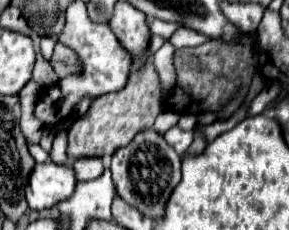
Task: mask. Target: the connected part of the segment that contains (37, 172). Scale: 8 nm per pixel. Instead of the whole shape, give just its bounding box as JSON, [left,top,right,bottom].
[25,162,75,210]

